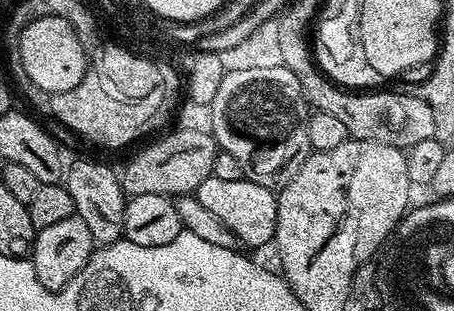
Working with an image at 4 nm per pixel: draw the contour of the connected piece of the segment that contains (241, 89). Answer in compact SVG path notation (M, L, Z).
M249 68L248 70L232 70L227 72L224 82L220 82L220 90L216 90L216 98L208 106L210 112L209 131L214 133L214 140L219 149L232 154L242 167L243 177L256 182L265 188L281 189L286 181L300 170L312 149L308 142L308 122L312 109L306 100L304 90L287 68Z

